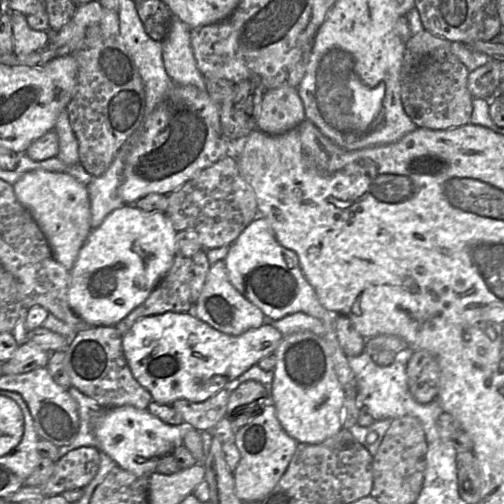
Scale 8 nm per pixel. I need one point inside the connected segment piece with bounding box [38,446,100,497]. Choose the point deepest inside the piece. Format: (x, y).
(75, 470)

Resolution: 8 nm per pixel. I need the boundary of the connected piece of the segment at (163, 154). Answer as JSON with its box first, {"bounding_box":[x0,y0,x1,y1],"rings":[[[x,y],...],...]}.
{"bounding_box":[119,84,230,205],"rings":[[[174,84],[165,98],[153,112],[144,118],[136,134],[136,142],[126,157],[119,196],[126,205],[151,193],[168,195],[184,183],[194,178],[203,169],[208,168],[227,156],[230,140],[224,136],[220,124],[220,105],[214,102],[207,90],[196,86]]]}

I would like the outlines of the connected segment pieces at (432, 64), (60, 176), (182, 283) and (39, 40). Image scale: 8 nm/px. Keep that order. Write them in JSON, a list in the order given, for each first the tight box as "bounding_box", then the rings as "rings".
[{"bounding_box":[401,31,473,130],"rings":[[[422,31],[405,43],[401,73],[401,101],[418,128],[446,130],[470,124],[473,96],[467,88],[469,70],[452,53],[450,41]]]},{"bounding_box":[13,169,92,271],"rings":[[[36,169],[23,174],[14,183],[13,191],[42,230],[55,260],[70,271],[92,231],[87,186],[68,173]]]},{"bounding_box":[115,254,192,336],"rings":[[[177,254],[170,269],[147,299],[115,325],[118,332],[123,336],[135,322],[144,317],[191,310],[192,277],[192,259]]]},{"bounding_box":[11,12,50,55],"rings":[[[11,12],[13,46],[17,55],[27,55],[50,42],[48,31],[36,31],[27,24],[26,16],[19,12]]]}]

